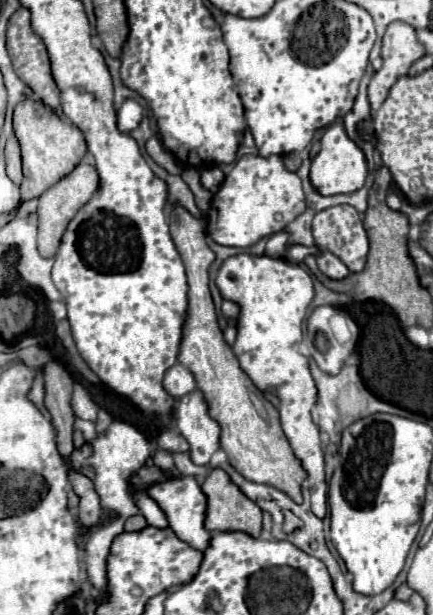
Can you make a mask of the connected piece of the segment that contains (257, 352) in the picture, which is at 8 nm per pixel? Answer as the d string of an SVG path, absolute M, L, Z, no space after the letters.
M240 253L228 257L216 277L216 287L222 299L232 301L240 307L238 315L238 335L234 343L234 355L240 361L244 373L260 391L270 391L280 397L282 429L290 441L294 455L300 459L307 478L303 486L310 487L312 511L316 517L324 519L328 485L324 479L324 453L318 425L312 419L312 407L318 401L318 387L310 373L308 357L300 355L298 347L302 343L304 331L302 323L306 319L308 305L314 299L314 285L310 275L296 263L282 257L270 255L250 255Z

